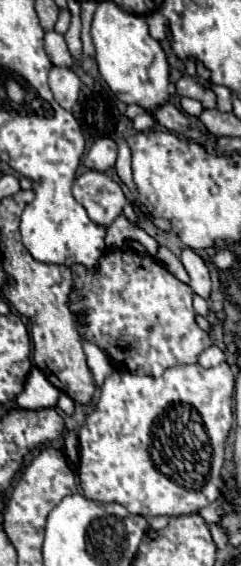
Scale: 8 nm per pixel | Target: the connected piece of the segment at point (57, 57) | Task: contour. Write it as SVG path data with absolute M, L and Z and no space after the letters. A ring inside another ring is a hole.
M55 31L45 33L45 49L47 49L51 63L57 65L57 67L73 67L73 59L71 59L71 53L69 53L65 41L59 41L55 45L53 41L57 41L57 39L63 39L63 35L59 35Z

